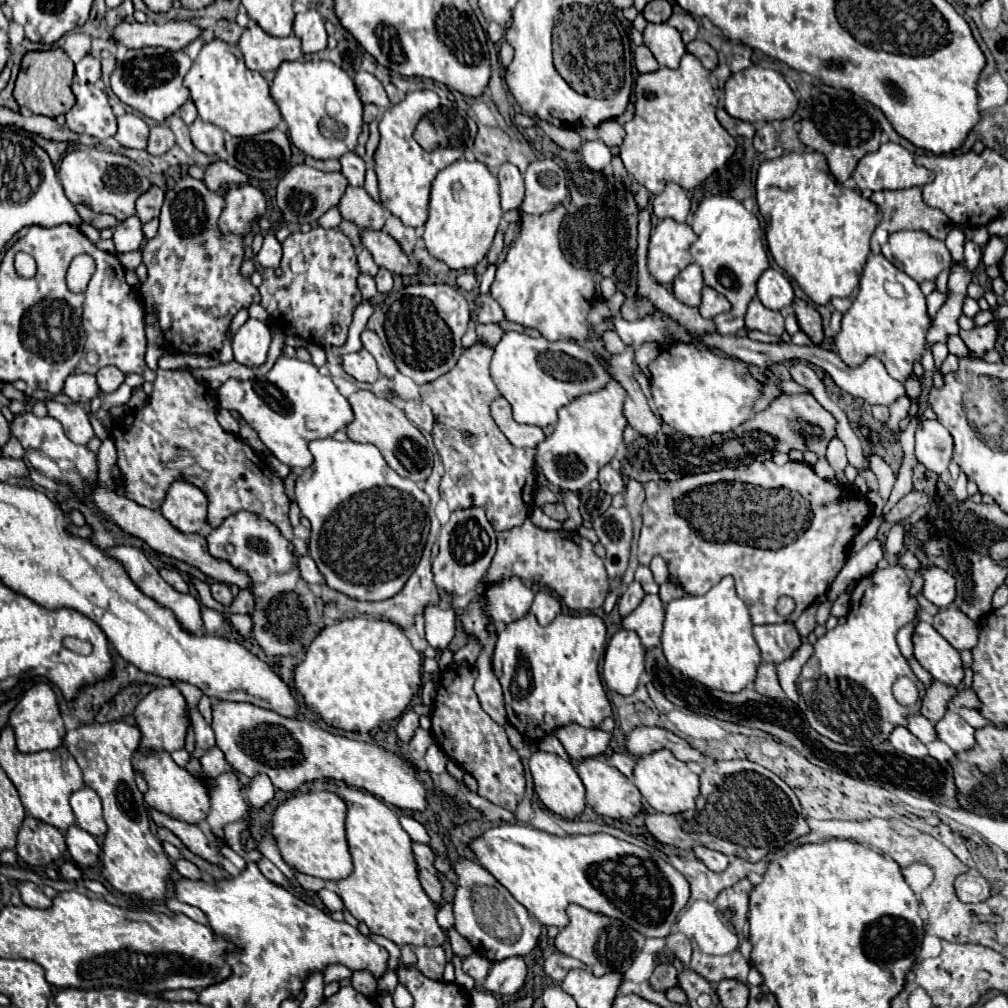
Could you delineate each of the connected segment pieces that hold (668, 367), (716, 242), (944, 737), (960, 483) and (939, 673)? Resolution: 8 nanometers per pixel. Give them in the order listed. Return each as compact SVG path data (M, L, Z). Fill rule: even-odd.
M672 344L664 348L656 360L648 364L652 374L652 396L662 420L674 430L686 436L712 436L726 434L744 424L754 408L754 402L762 394L762 384L750 374L750 364L744 360L718 356L710 350L700 350L696 344Z
M708 196L698 204L692 228L698 240L690 246L690 254L702 268L704 284L724 294L732 304L732 310L728 314L718 314L714 318L716 332L736 334L740 328L744 328L744 314L748 302L756 296L756 282L768 268L768 254L762 246L760 222L742 206L742 202L728 196Z
M946 710L946 714L934 724L934 730L942 742L946 742L954 752L962 752L974 746L974 728L960 718L954 710Z
M960 472L960 476L956 478L956 482L954 482L954 496L960 500L960 502L966 502L966 500L970 500L970 494L966 492L966 474L964 472Z
M920 622L914 632L914 656L918 662L932 674L934 680L944 682L946 686L958 688L964 678L964 666L960 652L944 640L932 624Z

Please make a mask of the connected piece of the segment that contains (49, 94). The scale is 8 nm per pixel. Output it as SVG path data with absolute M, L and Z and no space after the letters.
M52 48L44 52L28 52L22 58L20 72L14 86L14 98L20 106L30 108L34 114L56 118L66 114L74 106L74 94L70 90L74 78L74 62L66 56L64 50Z

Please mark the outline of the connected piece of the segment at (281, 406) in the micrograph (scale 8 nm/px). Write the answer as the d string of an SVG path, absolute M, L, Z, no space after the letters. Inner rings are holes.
M280 356L274 368L252 380L226 380L216 390L218 404L228 410L238 410L242 418L258 432L264 446L290 468L308 468L314 462L308 442L334 436L354 420L350 402L338 392L330 376L320 374L312 362Z

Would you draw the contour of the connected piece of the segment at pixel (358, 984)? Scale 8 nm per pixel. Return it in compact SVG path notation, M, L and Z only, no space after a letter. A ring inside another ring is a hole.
M358 970L352 976L352 986L362 992L364 996L376 996L378 992L378 980L370 970Z

